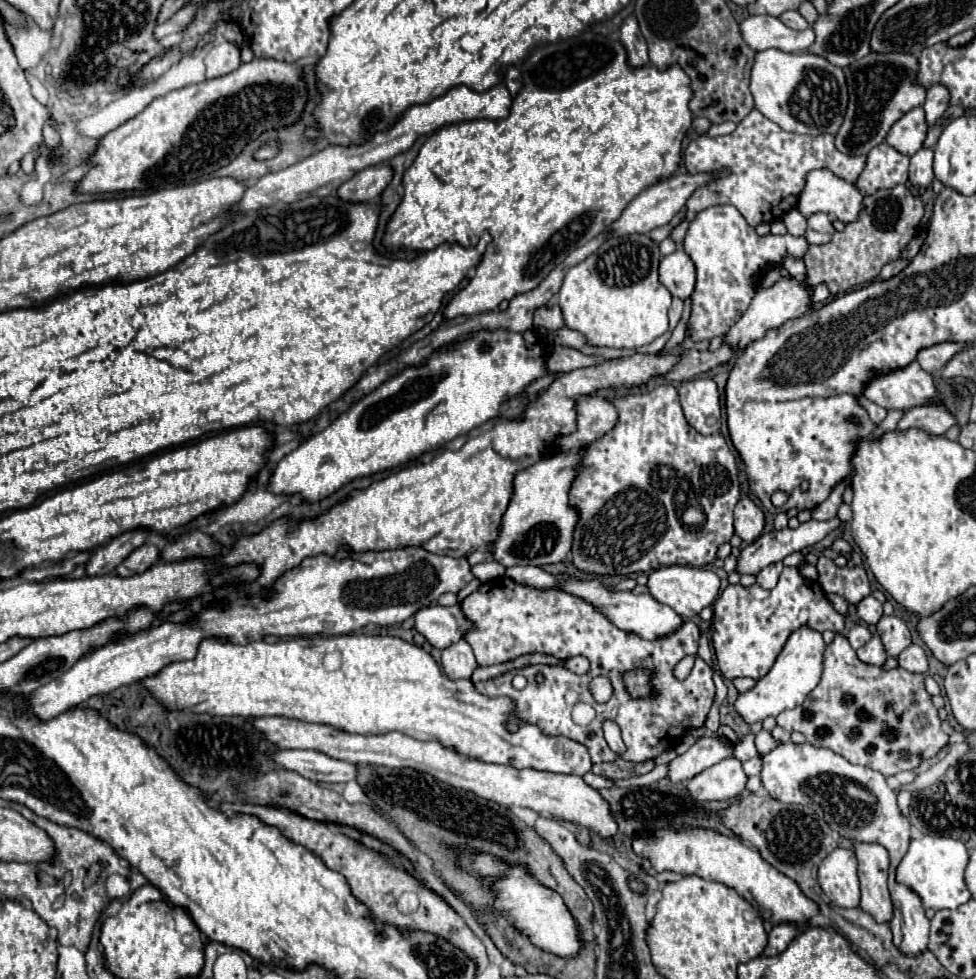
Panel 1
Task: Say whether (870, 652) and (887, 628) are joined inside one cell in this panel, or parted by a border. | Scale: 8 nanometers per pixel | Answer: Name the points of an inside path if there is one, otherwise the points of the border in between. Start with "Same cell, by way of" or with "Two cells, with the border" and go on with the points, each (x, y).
Two cells, with the border (872, 629), (877, 630), (877, 633), (881, 636), (883, 647), (885, 648), (885, 651), (887, 652), (888, 656)

